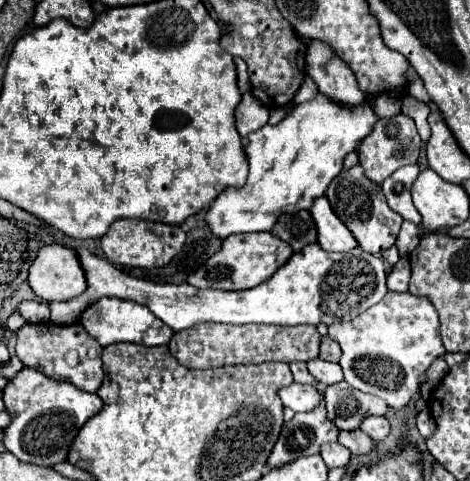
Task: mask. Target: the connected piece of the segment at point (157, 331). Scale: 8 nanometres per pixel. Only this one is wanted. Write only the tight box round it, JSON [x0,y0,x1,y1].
[79,298,173,346]

